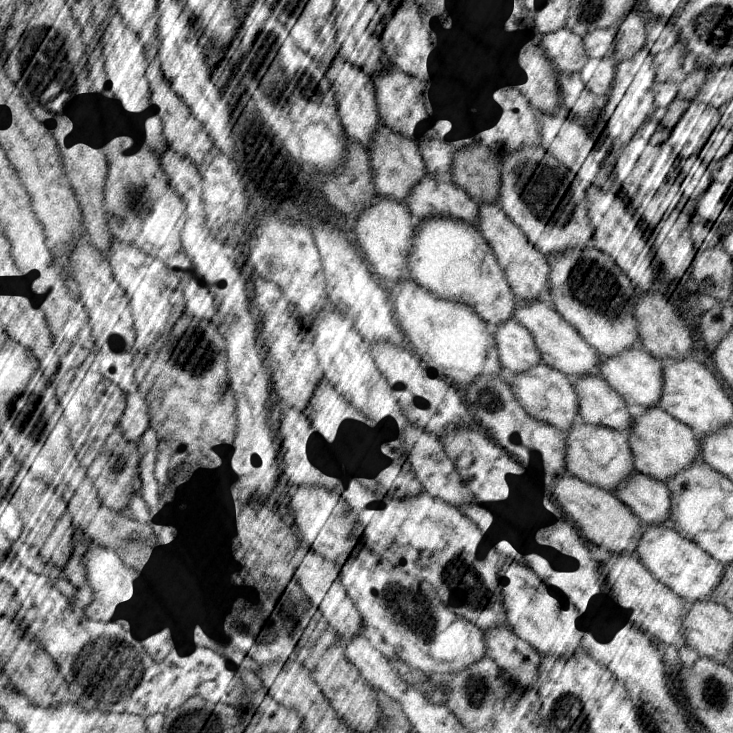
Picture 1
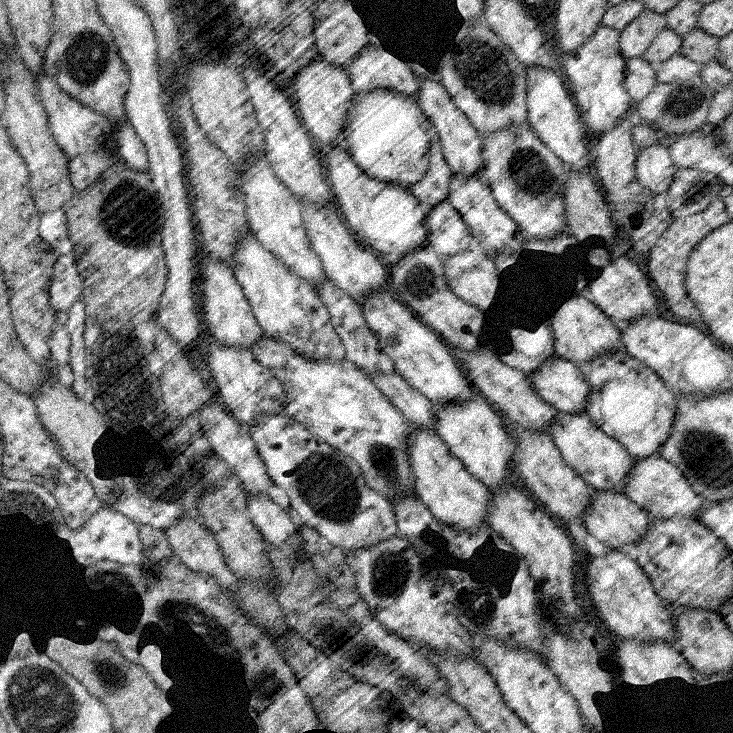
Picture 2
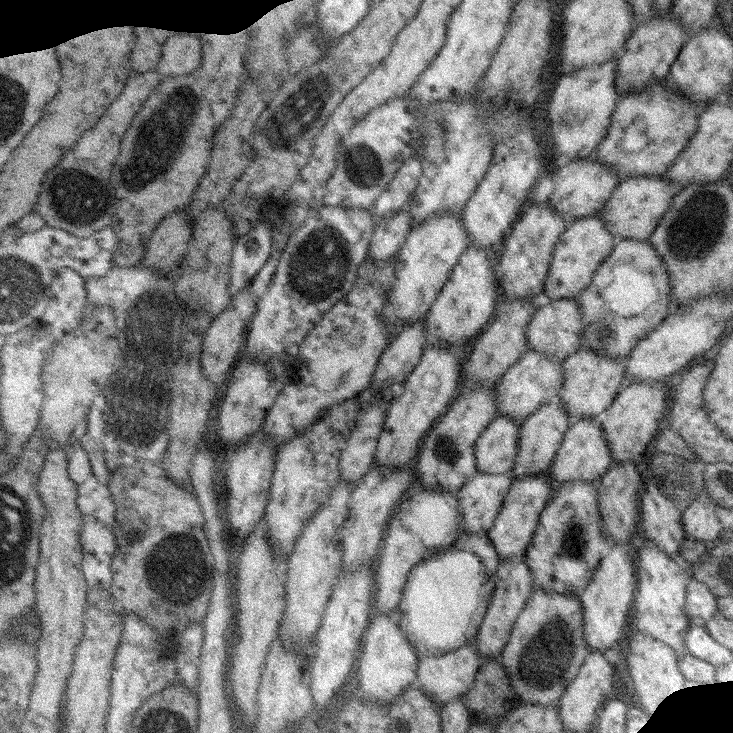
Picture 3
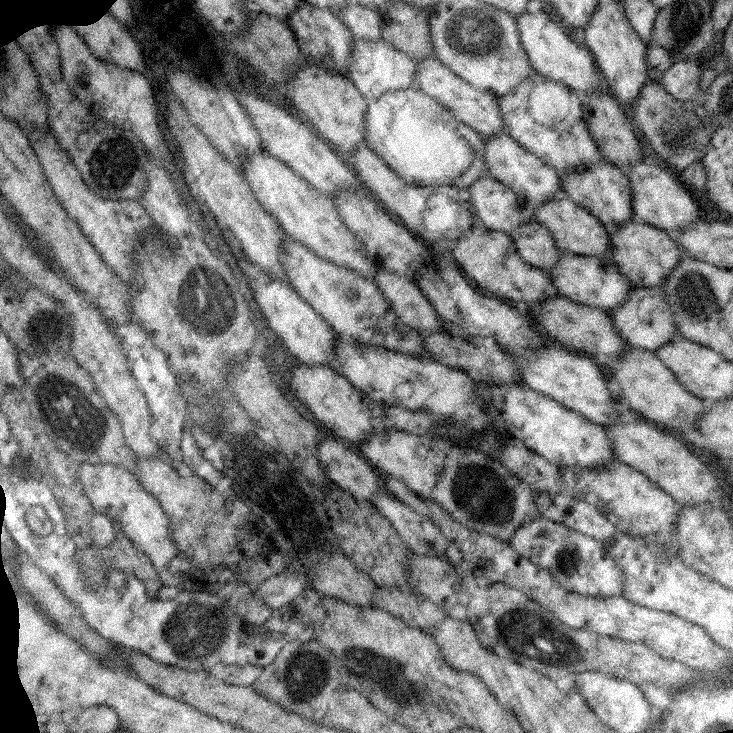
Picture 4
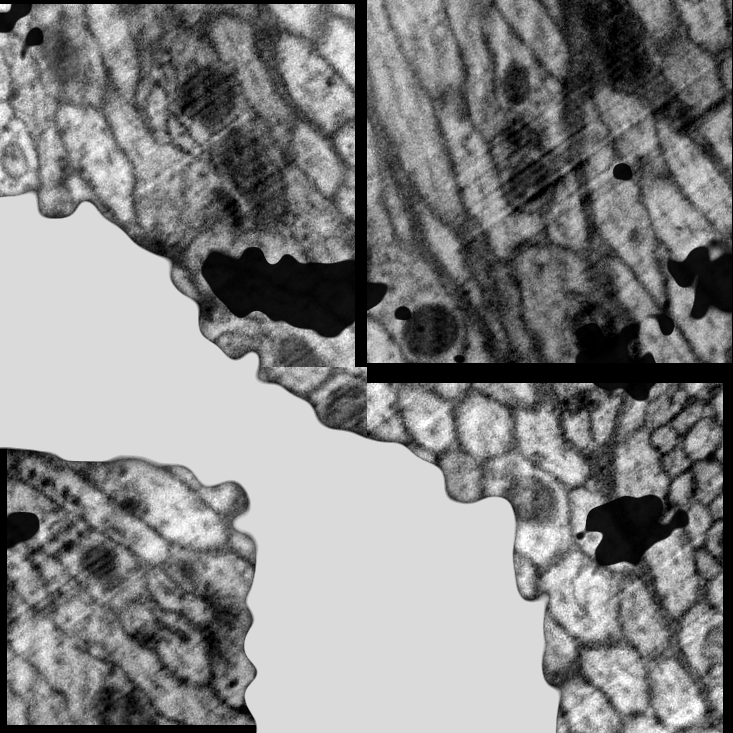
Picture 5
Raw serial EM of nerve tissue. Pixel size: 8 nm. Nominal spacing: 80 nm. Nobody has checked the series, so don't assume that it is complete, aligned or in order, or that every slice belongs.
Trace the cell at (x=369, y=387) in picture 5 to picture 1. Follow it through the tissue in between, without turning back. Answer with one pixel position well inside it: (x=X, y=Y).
(x=401, y=98)

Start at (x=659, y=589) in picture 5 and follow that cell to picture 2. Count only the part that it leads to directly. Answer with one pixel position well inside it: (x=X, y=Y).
(x=597, y=71)

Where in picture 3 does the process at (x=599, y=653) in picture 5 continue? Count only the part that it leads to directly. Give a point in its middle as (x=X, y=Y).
(x=585, y=454)

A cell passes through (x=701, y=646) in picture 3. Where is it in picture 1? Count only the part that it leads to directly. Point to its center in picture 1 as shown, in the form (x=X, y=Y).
(x=693, y=133)

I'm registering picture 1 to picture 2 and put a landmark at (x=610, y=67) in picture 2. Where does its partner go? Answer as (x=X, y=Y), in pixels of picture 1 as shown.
(x=661, y=169)

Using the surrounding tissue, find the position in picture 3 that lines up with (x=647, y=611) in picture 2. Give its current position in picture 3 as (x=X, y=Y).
(x=607, y=80)

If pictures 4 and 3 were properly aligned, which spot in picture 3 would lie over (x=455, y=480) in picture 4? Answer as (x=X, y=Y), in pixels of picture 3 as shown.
(x=305, y=292)

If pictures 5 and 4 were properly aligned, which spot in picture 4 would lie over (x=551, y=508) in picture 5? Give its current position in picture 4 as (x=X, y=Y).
(x=492, y=30)

